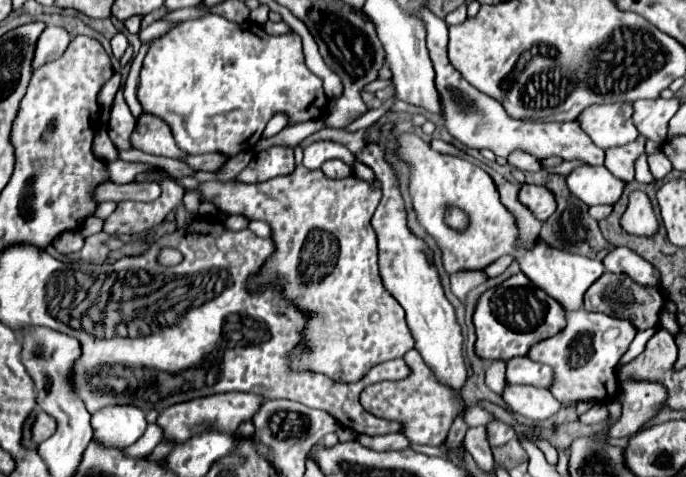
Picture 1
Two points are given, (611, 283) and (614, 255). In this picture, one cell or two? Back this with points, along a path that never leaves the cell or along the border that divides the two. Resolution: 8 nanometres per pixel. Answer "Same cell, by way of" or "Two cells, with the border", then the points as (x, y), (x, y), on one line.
Two cells, with the border (604, 271), (612, 272), (613, 274), (626, 274), (639, 284), (658, 287)

